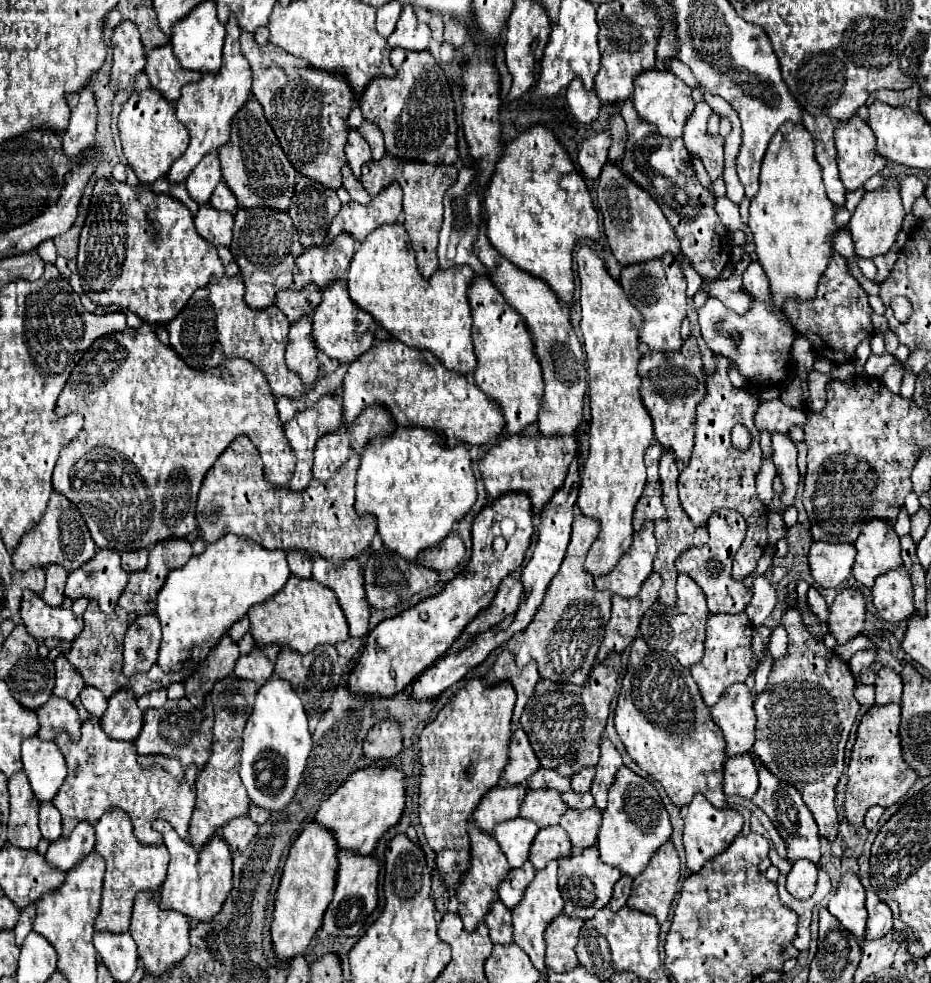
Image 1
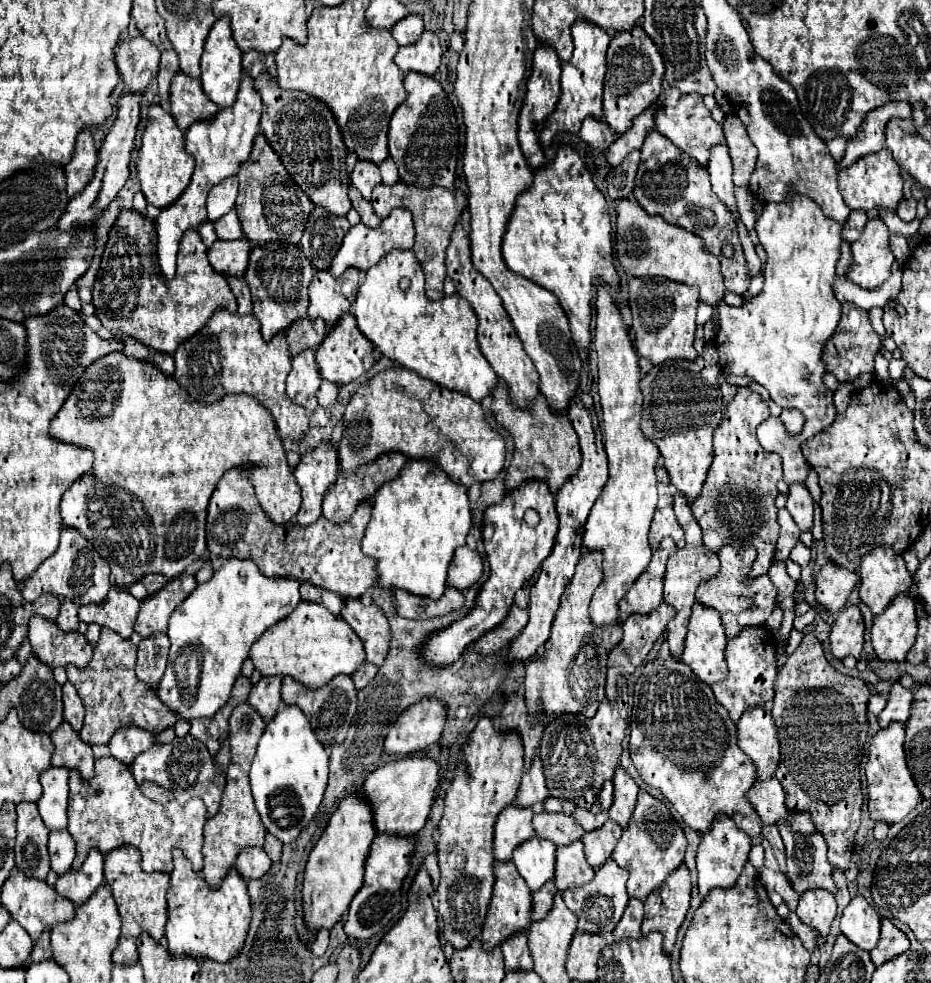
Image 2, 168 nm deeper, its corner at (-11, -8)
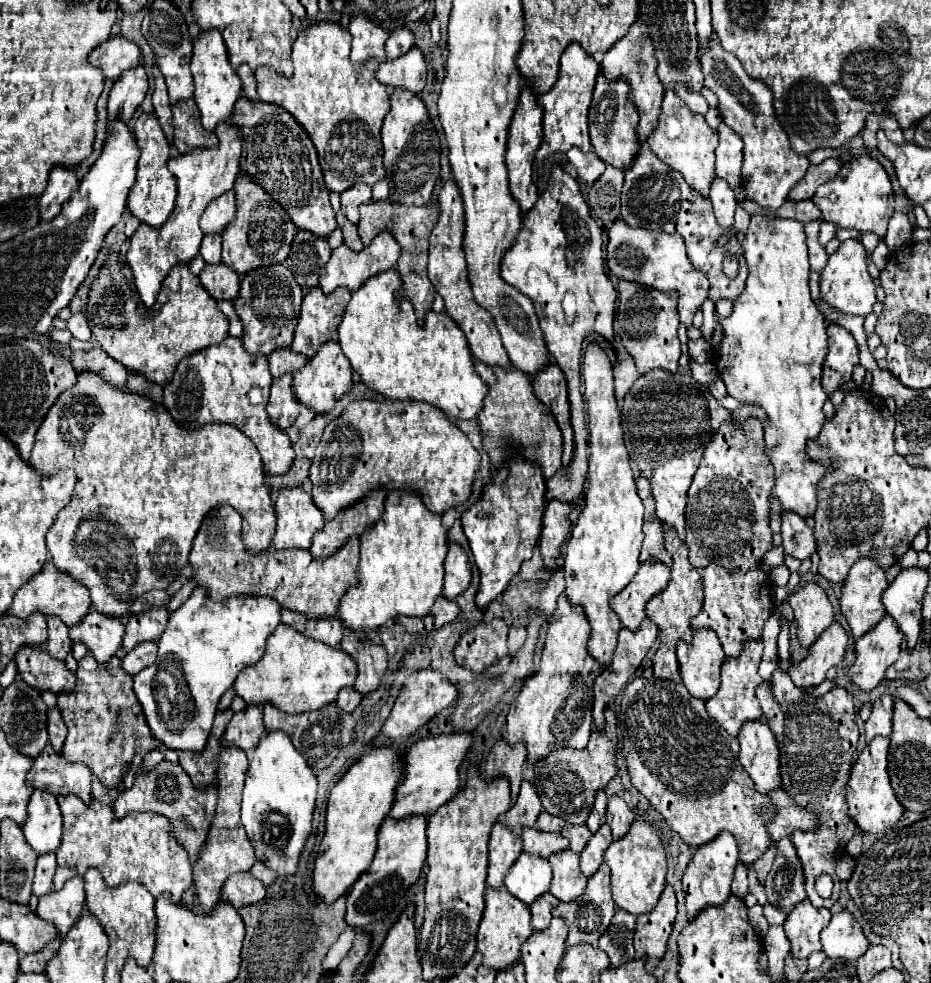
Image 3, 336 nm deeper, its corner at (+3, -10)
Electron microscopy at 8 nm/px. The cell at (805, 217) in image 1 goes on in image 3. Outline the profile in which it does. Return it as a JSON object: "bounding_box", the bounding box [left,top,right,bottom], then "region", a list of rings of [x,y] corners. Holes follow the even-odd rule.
{"bounding_box":[712,215,828,517],"region":[[[752,215],[752,223],[746,231],[744,239],[744,257],[748,263],[748,279],[744,293],[734,301],[734,313],[730,317],[720,317],[722,325],[722,341],[712,357],[720,377],[726,383],[726,389],[732,397],[740,401],[758,403],[770,423],[764,427],[766,445],[772,447],[772,465],[776,469],[776,485],[772,493],[780,499],[782,509],[796,511],[806,517],[816,509],[816,483],[828,473],[826,465],[818,465],[804,455],[806,441],[810,437],[818,437],[826,417],[822,413],[822,405],[828,395],[822,391],[822,361],[828,353],[826,339],[826,321],[818,311],[814,299],[810,297],[810,263],[808,263],[808,245],[804,235],[804,223],[782,217],[768,215]]]}

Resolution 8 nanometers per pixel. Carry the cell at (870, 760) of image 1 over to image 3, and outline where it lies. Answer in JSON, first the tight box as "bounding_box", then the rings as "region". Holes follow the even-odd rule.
{"bounding_box":[846,737,904,833],"region":[[[880,737],[868,743],[862,753],[858,755],[856,765],[852,767],[850,781],[846,785],[846,801],[848,801],[848,813],[854,819],[854,823],[866,831],[866,833],[884,833],[890,827],[898,823],[898,819],[904,813],[904,807],[896,799],[890,779],[888,779],[888,739]]]}

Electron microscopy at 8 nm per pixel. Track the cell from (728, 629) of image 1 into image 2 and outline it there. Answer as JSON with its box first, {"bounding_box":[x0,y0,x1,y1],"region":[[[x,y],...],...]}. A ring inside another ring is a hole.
{"bounding_box":[714,627,776,723],"region":[[[764,627],[758,629],[744,629],[738,637],[728,641],[726,647],[726,663],[730,673],[724,681],[714,683],[714,695],[720,705],[726,707],[732,721],[738,723],[746,709],[756,705],[764,705],[774,697],[774,679],[776,679],[776,641],[772,633]]]}

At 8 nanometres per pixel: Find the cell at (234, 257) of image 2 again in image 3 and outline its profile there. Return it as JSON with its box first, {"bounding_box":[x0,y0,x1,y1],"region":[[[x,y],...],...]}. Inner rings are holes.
{"bounding_box":[200,263,240,299],"region":[[[206,263],[200,273],[200,283],[216,299],[236,299],[240,275],[232,267],[224,267],[224,263],[216,263],[216,267],[208,267]]]}

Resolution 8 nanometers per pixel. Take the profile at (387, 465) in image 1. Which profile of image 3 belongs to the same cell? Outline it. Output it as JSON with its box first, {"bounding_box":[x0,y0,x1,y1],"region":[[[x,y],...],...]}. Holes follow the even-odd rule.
{"bounding_box":[338,491,448,633],"region":[[[392,491],[384,501],[384,513],[378,521],[368,527],[360,537],[360,563],[358,563],[358,583],[350,587],[340,603],[338,617],[346,627],[354,631],[370,633],[376,627],[386,625],[386,621],[396,619],[396,615],[424,617],[436,597],[442,593],[444,581],[444,557],[448,551],[448,531],[442,527],[442,515],[428,513],[424,501],[416,491]]]}

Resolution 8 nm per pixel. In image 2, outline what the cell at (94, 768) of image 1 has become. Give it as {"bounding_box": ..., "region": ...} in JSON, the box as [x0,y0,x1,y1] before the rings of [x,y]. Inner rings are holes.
{"bounding_box":[68,757,206,873],"region":[[[104,757],[96,761],[96,771],[94,777],[90,781],[82,781],[82,777],[78,777],[78,773],[70,773],[70,801],[68,801],[68,831],[76,843],[76,859],[74,859],[74,869],[80,869],[86,855],[92,849],[98,849],[102,855],[110,853],[112,849],[118,849],[122,845],[132,845],[140,851],[140,859],[142,859],[142,871],[146,873],[170,873],[172,871],[172,849],[178,847],[184,851],[184,857],[192,863],[194,871],[200,873],[202,871],[202,829],[206,823],[206,807],[202,805],[200,799],[192,799],[190,803],[178,805],[178,801],[168,801],[166,805],[160,805],[156,801],[146,799],[132,773],[130,767],[122,765],[120,761],[114,761],[114,757]]]}

